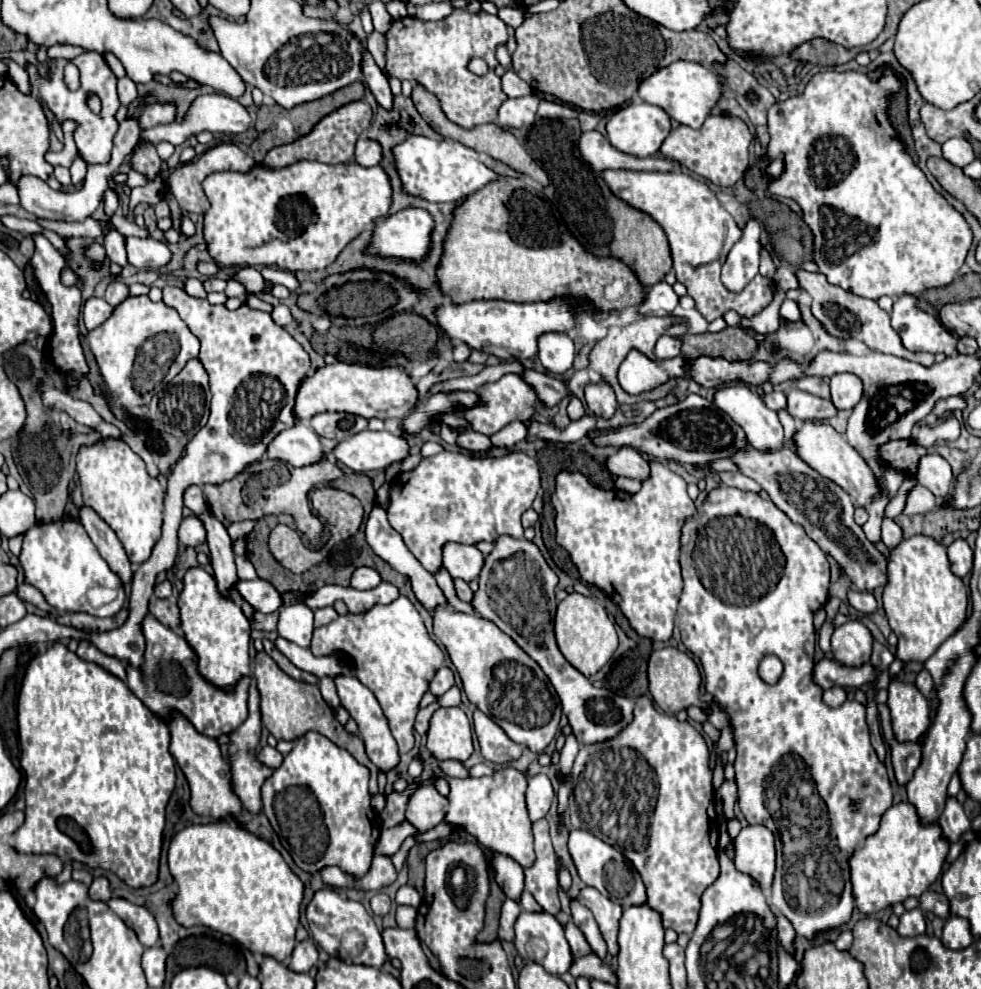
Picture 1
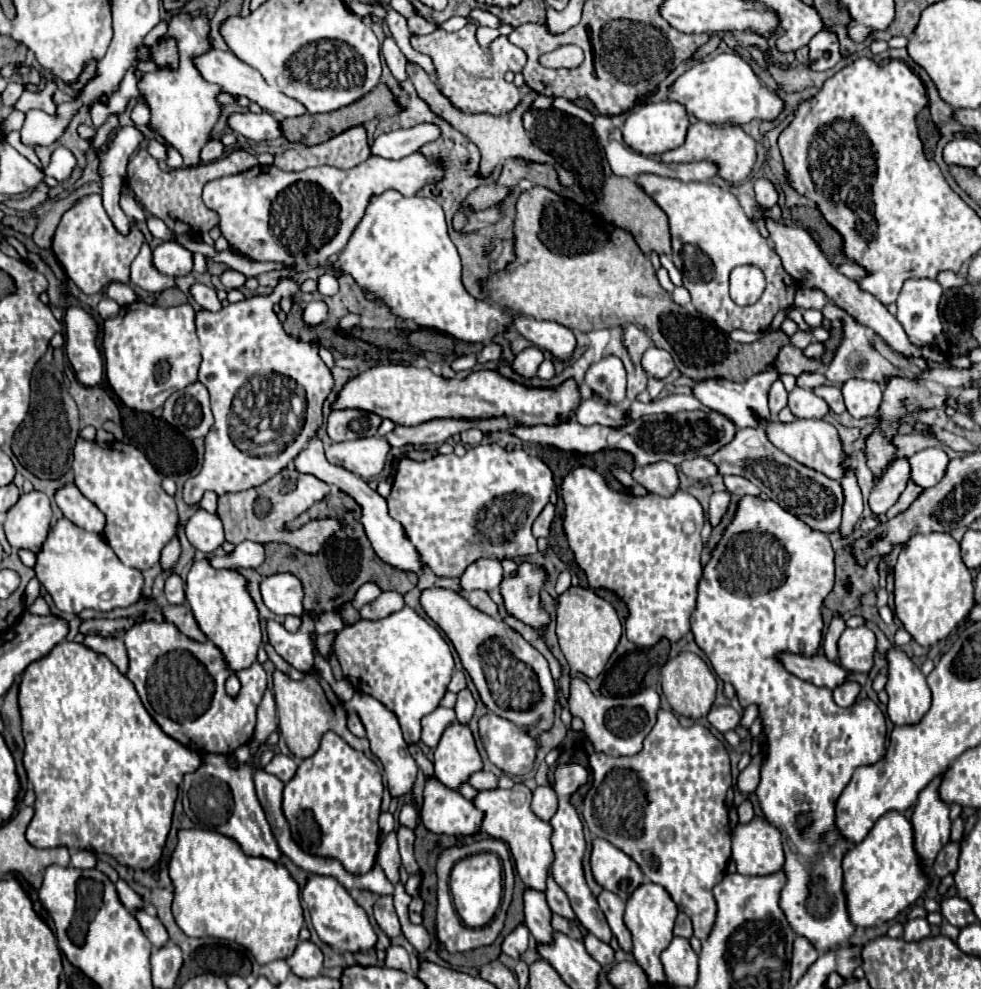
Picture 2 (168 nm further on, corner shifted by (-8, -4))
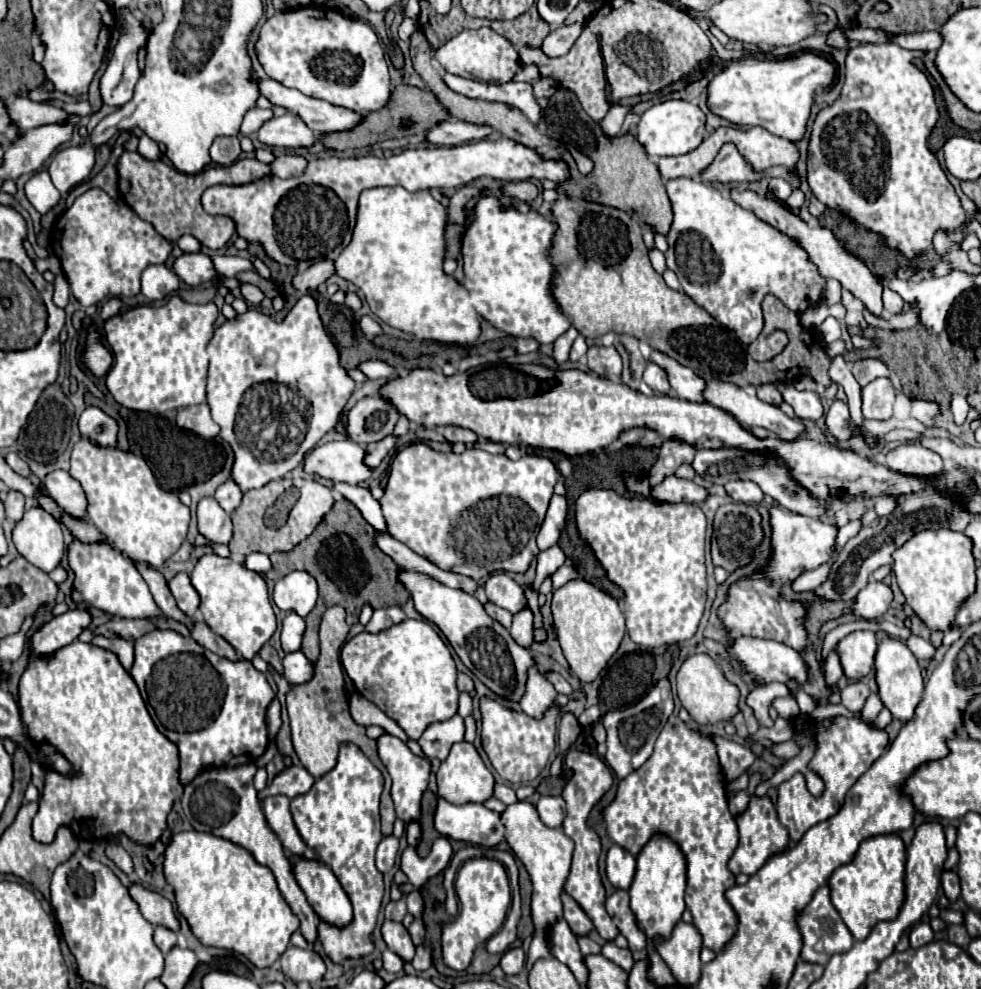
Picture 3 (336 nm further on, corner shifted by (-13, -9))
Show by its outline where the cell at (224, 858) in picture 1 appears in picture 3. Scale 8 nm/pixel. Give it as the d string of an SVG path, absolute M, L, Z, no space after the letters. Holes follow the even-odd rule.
M196 830L174 834L166 848L164 874L174 888L178 912L186 918L192 934L202 944L244 954L258 968L268 968L280 960L290 944L290 936L300 928L300 920L292 914L288 902L280 894L272 870L258 864L246 848L232 844L230 840Z

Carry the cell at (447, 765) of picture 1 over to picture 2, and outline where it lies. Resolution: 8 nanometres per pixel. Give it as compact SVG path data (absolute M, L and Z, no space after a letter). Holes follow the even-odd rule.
M479 771L475 775L471 775L471 781L469 785L473 785L475 789L479 791L487 791L487 789L497 789L497 777L493 773L485 773L485 771Z

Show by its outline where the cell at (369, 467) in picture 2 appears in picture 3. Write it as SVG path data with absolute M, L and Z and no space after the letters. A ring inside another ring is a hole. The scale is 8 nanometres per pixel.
M338 440L338 442L326 442L322 446L316 446L306 456L304 466L306 472L318 474L332 482L360 484L368 480L374 472L374 468L370 468L364 462L364 458L366 458L364 446L352 440Z

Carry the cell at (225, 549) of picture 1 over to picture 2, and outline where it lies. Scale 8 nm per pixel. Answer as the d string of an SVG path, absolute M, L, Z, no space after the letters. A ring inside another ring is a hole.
M303 615L301 617L301 627L295 633L289 633L283 629L281 623L269 621L267 625L269 633L269 643L273 649L297 671L309 673L313 669L313 645L311 645L311 635L315 633L313 619Z

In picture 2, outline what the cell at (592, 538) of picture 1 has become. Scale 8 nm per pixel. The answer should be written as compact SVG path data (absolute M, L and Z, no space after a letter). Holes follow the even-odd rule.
M589 467L573 469L561 485L561 495L565 501L563 525L569 539L569 547L575 553L575 561L585 571L591 587L605 587L625 601L629 609L629 619L625 621L627 639L638 648L649 648L663 637L671 643L685 637L689 633L689 617L695 611L697 583L703 573L701 503L681 489L673 497L659 497L655 493L637 497L631 493L621 493L611 489L605 479Z

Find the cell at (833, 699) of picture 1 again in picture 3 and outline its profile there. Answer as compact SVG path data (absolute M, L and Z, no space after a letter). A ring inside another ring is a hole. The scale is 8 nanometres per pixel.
M850 682L842 692L842 704L850 710L850 712L860 712L868 694L870 694L870 688L864 684L864 682Z

